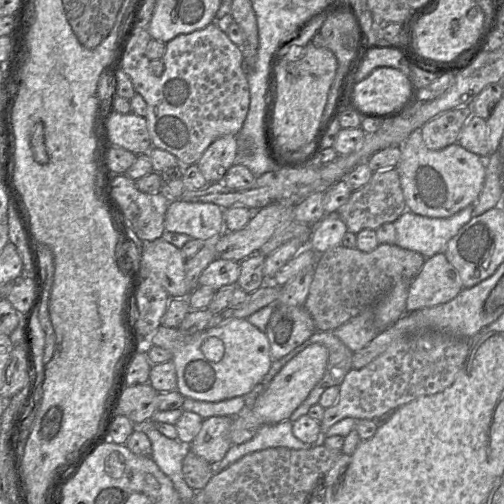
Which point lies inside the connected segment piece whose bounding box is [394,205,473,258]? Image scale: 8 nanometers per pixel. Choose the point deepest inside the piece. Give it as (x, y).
(428, 236)

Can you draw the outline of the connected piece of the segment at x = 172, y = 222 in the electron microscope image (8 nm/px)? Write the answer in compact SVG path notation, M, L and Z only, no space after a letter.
M171 200L164 227L169 232L211 242L224 232L224 209L210 202Z

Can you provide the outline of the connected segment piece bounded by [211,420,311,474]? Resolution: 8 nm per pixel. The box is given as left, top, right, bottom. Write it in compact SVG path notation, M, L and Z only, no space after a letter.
M289 420L263 424L250 440L232 445L221 461L211 464L212 472L218 474L249 453L276 447L300 450L311 448L311 445L301 442L294 436L292 422Z

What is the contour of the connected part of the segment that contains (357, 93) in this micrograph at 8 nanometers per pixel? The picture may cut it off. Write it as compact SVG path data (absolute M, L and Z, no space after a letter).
M378 67L348 88L346 102L361 111L386 113L400 106L408 93L405 73L391 67Z

